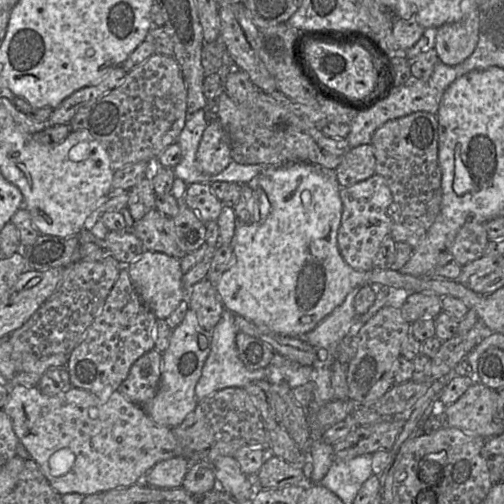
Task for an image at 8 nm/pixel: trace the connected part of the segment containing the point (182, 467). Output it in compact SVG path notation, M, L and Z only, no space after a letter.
M181 456L159 461L146 473L144 483L156 488L180 487L190 466Z

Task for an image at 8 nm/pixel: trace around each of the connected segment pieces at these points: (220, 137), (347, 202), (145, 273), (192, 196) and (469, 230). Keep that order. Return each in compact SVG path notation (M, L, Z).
M211 119L196 152L197 168L204 174L215 175L222 172L231 161L228 134L217 119Z
M374 173L371 177L339 190L342 201L337 244L345 262L357 271L373 268L373 259L385 236L391 232L390 206L392 194L386 180Z
M144 251L128 265L129 277L142 301L157 319L165 320L185 299L179 259L156 251Z
M206 183L189 184L178 203L179 206L186 204L203 223L217 221L223 208L222 202L211 191L210 184Z
M467 221L456 234L449 252L464 266L485 255L488 241L484 223Z

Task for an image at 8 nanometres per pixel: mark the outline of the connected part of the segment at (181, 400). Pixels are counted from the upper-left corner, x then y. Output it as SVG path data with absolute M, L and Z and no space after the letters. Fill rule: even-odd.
M188 309L183 321L172 329L169 346L162 353L161 379L156 395L142 406L150 418L163 426L174 428L182 423L196 405L195 387L210 353L211 331L201 327L197 315Z

